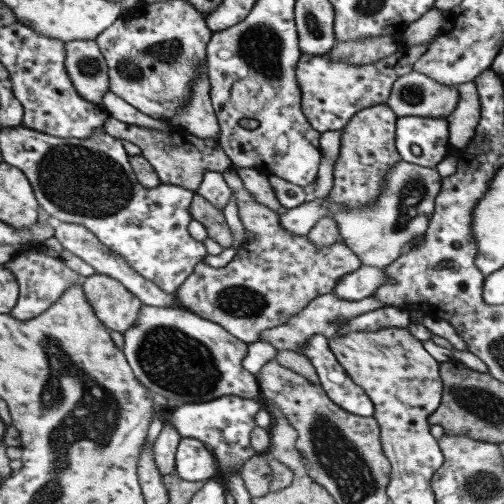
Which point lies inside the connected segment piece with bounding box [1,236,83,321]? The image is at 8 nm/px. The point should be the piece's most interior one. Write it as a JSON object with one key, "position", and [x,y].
{"position":[41,276]}

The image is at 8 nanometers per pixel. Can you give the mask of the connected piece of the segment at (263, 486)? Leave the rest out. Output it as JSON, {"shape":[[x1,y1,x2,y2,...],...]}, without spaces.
{"shape":[[254,454,243,464,238,474,251,497,261,497,269,491,271,470,268,466,267,455]]}

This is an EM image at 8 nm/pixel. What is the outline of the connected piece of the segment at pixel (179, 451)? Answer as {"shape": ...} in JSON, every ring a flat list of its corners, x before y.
{"shape":[[180,438,174,456,174,473,187,482,207,481,215,476,215,458,192,438]]}

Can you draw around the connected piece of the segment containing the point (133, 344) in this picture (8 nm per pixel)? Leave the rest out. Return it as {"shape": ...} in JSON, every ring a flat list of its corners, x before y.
{"shape":[[141,305,134,323,122,336,121,350,135,378,148,391,166,398,170,408,219,396,256,399,261,394,255,376,242,365,248,344,186,309]]}

